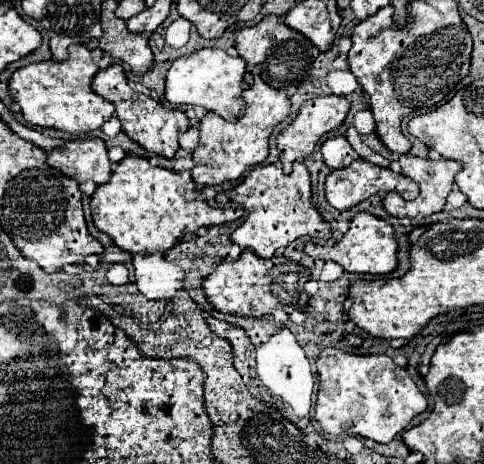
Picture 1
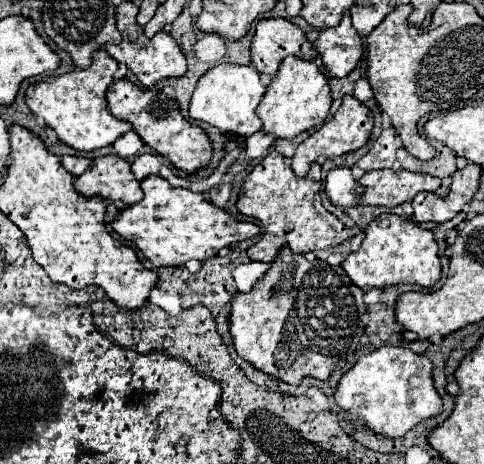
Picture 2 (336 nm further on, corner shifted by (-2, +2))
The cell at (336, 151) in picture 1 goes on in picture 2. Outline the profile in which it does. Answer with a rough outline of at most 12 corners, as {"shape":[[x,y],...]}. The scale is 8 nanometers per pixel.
{"shape":[[350,168],[326,176],[326,196],[334,206],[358,206],[358,182]]}

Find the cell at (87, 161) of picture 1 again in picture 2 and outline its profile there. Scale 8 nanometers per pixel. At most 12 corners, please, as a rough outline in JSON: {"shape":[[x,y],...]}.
{"shape":[[100,156],[76,178],[86,198],[142,200],[130,162]]}

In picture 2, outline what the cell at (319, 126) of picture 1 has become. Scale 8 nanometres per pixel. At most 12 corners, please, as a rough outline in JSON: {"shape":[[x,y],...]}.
{"shape":[[346,94],[332,120],[292,158],[296,176],[312,162],[362,148],[374,128],[368,106]]}

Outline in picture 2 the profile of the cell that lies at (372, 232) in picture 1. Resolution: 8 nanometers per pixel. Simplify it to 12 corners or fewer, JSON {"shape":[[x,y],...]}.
{"shape":[[396,214],[370,222],[342,268],[362,290],[430,288],[434,234]]}

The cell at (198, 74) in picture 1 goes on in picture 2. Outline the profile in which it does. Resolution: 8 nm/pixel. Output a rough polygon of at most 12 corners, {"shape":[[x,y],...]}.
{"shape":[[218,64],[188,114],[224,134],[262,130],[266,86],[254,66]]}

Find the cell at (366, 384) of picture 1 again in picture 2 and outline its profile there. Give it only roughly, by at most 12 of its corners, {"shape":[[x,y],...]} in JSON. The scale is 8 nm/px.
{"shape":[[382,346],[340,380],[336,404],[386,438],[442,414],[434,364]]}

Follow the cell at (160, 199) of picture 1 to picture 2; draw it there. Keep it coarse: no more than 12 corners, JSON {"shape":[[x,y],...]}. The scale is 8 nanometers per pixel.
{"shape":[[142,180],[114,232],[156,266],[258,236],[208,192]]}

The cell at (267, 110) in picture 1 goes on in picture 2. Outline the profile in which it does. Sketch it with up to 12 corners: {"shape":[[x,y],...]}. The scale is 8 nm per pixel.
{"shape":[[288,56],[258,106],[262,132],[294,138],[330,106],[322,66]]}

